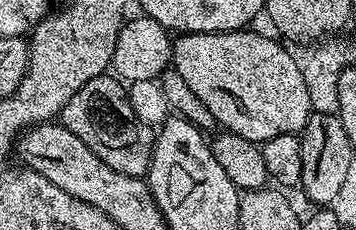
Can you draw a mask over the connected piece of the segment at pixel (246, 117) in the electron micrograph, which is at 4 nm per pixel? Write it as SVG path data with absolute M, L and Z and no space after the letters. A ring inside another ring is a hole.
M246 28L222 34L183 34L171 42L172 69L183 76L184 83L211 110L218 127L226 126L228 133L258 144L284 134L300 135L311 113L296 57L273 38Z

